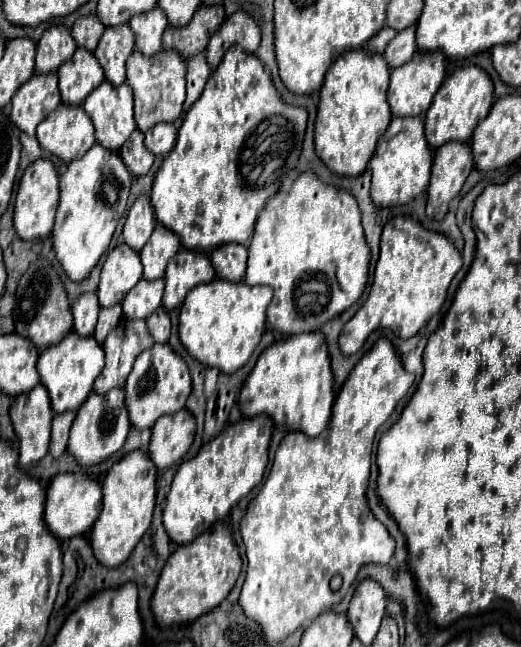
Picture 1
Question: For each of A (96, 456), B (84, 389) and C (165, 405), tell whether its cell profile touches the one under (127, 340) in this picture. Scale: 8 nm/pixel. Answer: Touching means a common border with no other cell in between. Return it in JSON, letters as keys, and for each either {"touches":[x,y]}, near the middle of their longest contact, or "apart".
{"A":{"touches":[107,392]},"B":{"touches":[102,369]},"C":{"touches":[133,363]}}

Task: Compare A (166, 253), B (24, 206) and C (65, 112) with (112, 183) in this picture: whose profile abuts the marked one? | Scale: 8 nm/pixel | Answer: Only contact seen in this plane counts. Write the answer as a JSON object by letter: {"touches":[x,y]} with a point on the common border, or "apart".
{"A":"apart","B":{"touches":[56,207]},"C":{"touches":[83,154]}}

